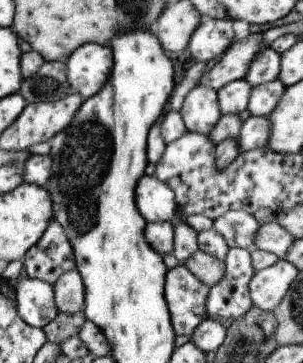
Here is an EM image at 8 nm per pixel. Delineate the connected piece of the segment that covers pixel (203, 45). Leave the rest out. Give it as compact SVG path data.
M204 18L192 33L188 51L196 61L207 62L221 56L234 39L230 20Z

